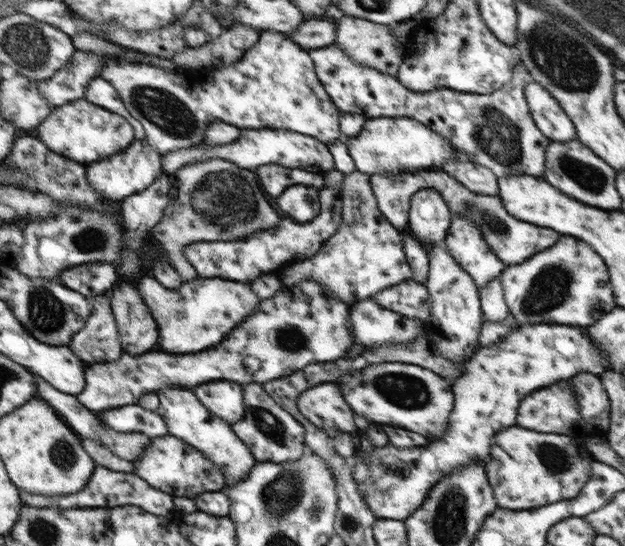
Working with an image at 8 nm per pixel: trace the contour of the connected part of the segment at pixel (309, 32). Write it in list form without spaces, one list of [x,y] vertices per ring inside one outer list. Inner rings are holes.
[[[313,17],[289,32],[288,36],[304,50],[317,49],[334,43],[336,25],[324,17]]]

